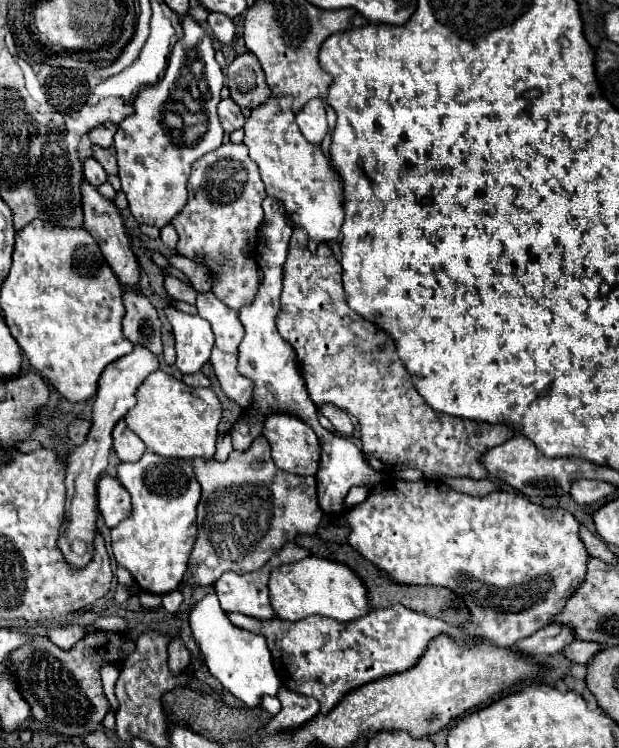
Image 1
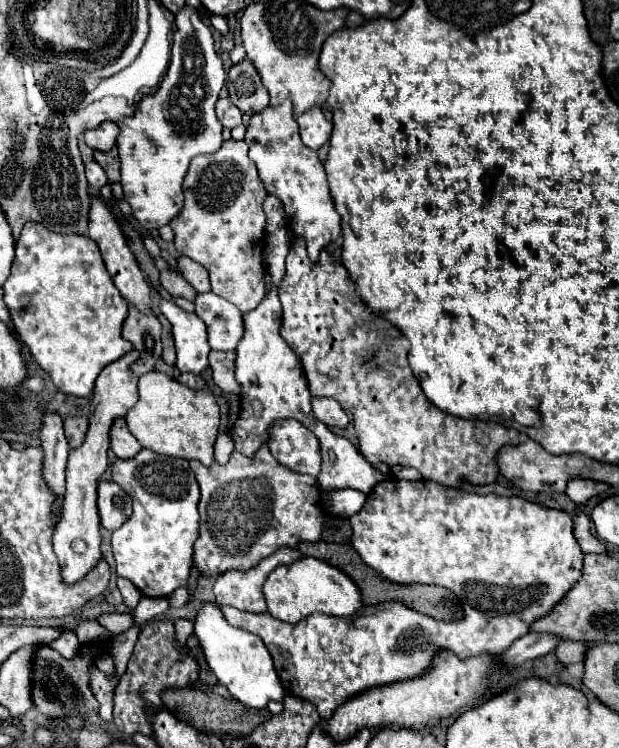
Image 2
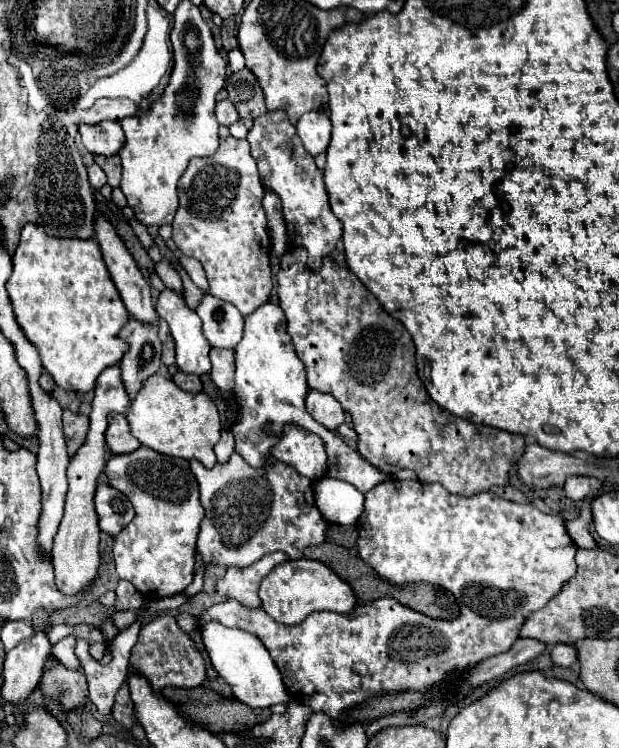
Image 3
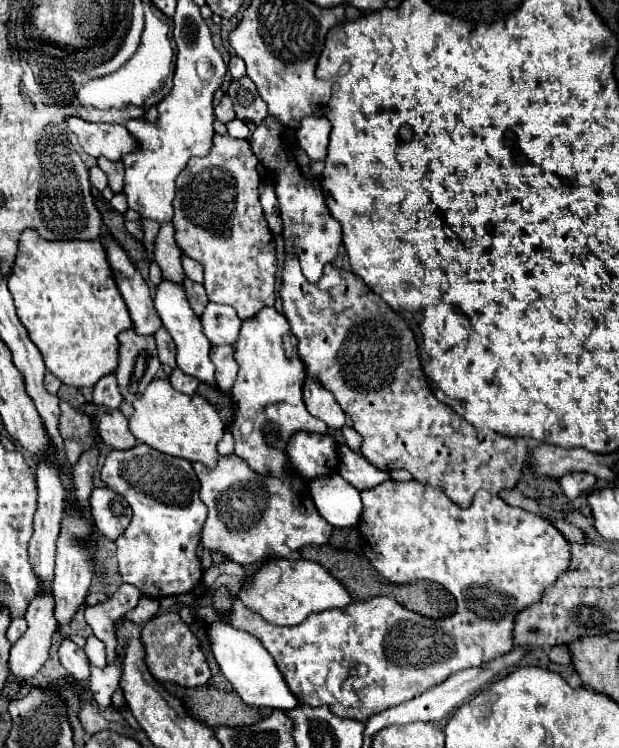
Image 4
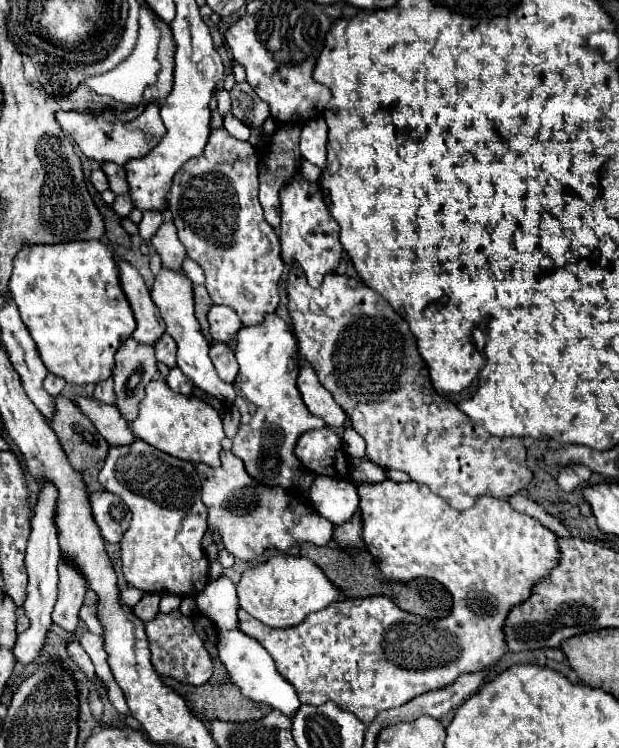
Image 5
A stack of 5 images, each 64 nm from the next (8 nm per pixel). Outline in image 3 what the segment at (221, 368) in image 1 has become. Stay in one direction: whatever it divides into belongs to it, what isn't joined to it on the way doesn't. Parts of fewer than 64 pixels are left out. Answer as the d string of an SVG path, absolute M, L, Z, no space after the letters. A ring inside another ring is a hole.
M210 350L212 360L212 380L220 390L232 390L234 388L234 350Z

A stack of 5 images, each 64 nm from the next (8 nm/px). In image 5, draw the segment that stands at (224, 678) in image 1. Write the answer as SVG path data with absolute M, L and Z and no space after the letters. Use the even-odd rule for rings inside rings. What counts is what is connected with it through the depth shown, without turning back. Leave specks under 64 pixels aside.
M240 630L220 632L218 654L220 654L220 660L222 660L222 664L226 666L232 682L238 684L240 692L242 692L246 698L256 700L256 702L262 702L262 704L270 704L272 708L280 710L280 712L286 714L288 718L292 718L292 716L298 712L298 708L302 706L302 702L298 700L298 696L296 696L294 688L288 684L288 680L284 680L284 678L278 674L272 656L264 650L264 646L262 646L256 638L250 638L250 636L246 636L244 632L240 632Z

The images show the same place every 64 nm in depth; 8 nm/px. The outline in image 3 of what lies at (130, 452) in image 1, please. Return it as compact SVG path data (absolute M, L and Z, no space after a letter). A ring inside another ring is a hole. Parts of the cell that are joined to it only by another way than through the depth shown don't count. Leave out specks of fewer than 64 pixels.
M124 414L108 416L108 428L104 436L106 436L106 444L114 454L128 454L140 446L140 442L130 434L130 426Z

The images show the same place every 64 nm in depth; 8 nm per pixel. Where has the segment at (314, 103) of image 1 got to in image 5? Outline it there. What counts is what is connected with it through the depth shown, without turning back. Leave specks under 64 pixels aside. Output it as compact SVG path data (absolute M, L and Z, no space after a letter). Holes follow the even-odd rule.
M312 118L302 126L302 136L300 136L302 158L316 164L320 170L326 166L326 134L328 126L324 118Z

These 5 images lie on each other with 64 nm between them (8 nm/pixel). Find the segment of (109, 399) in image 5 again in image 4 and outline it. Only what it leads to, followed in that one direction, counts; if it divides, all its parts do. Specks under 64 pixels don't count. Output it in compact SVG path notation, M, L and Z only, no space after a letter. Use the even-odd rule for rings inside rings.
M114 374L104 376L94 386L94 404L108 406L108 408L118 408L122 404L122 396L118 392L118 384L116 384L116 376Z

